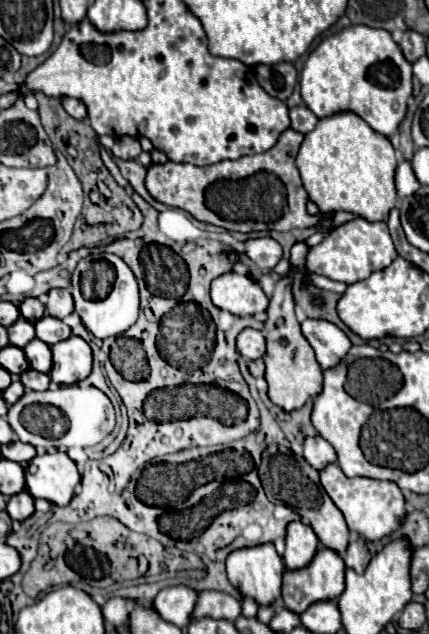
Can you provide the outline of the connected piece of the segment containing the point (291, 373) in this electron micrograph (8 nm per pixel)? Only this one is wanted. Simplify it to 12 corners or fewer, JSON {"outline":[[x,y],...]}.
{"outline":[[308,245],[276,283],[266,321],[274,405],[300,409],[322,391],[322,369],[294,317],[292,281]]}

